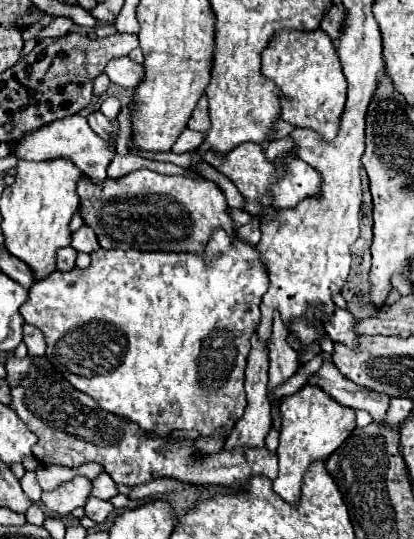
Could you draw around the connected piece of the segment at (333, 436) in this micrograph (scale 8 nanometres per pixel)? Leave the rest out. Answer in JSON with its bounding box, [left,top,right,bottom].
[272,384,356,508]

